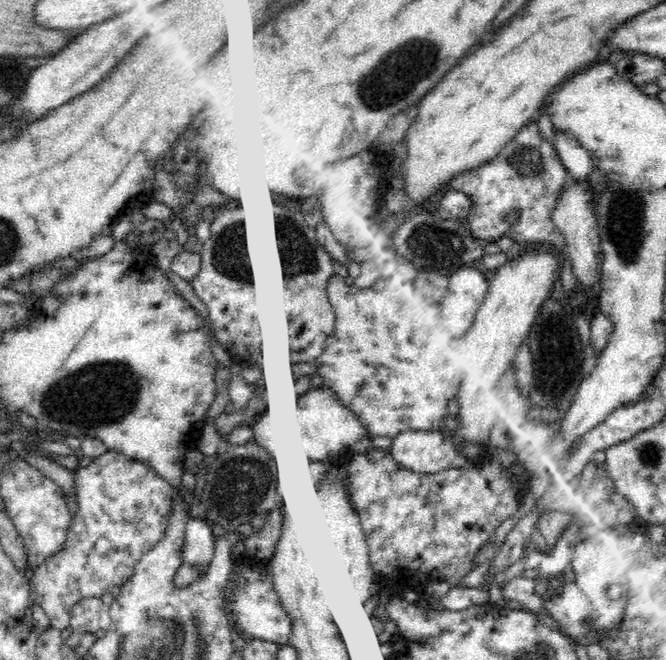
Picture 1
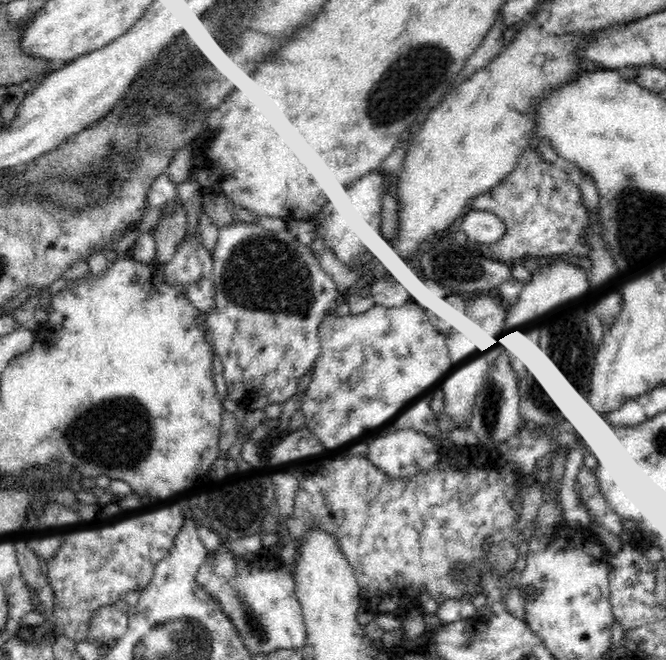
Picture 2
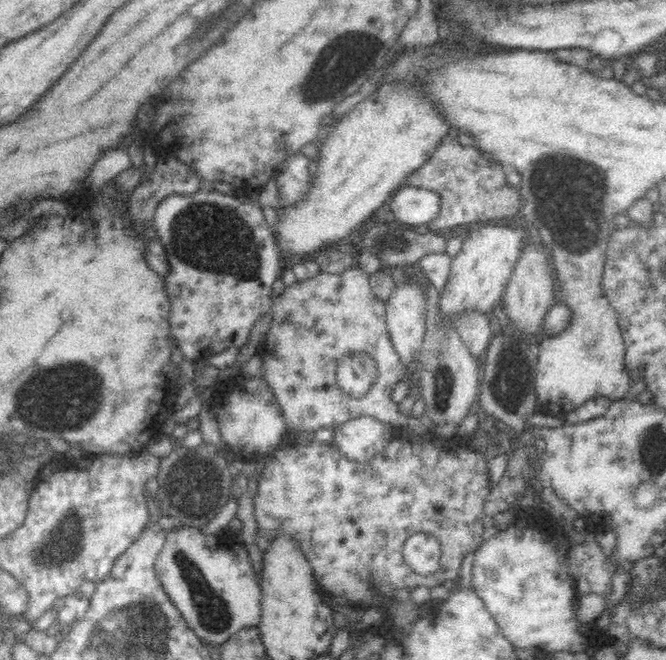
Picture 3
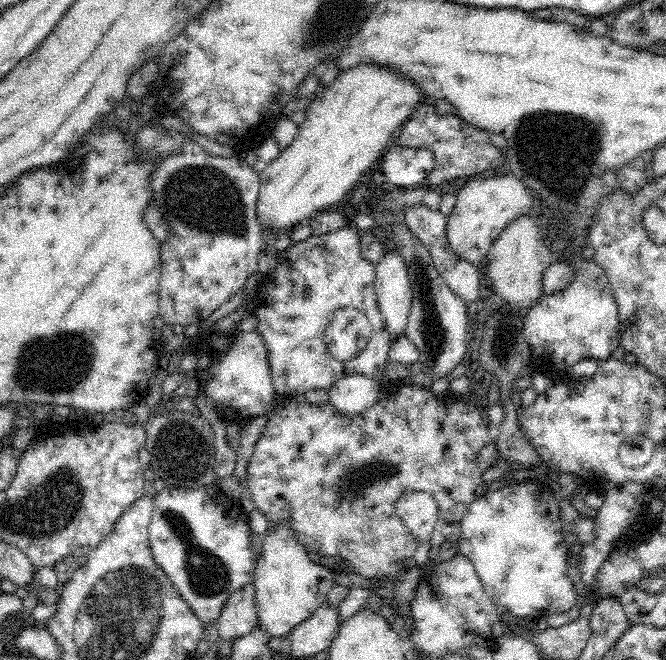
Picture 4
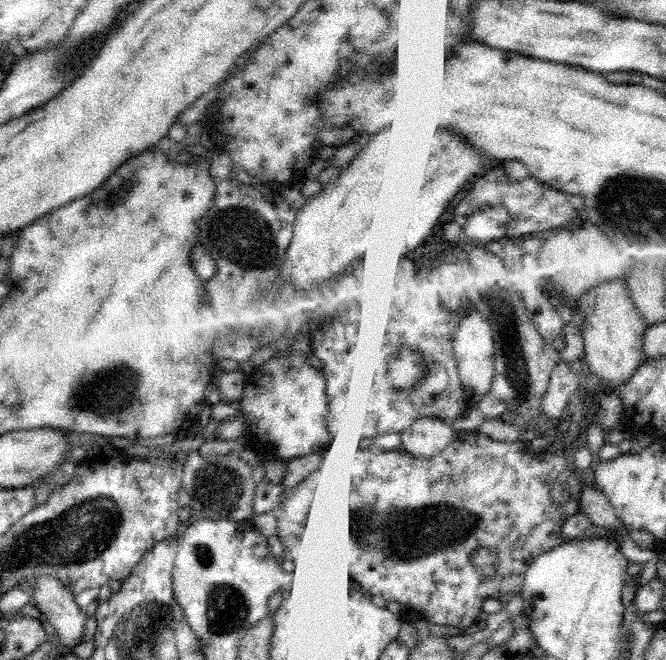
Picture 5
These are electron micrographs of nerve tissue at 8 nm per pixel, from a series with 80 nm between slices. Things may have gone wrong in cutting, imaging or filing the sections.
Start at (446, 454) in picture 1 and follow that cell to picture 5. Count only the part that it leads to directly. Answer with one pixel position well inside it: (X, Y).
(425, 438)

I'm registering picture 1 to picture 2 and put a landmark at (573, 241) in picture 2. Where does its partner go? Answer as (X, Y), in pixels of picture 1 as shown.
(554, 220)

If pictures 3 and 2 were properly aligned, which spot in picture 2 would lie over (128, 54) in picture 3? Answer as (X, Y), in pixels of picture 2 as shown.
(181, 81)

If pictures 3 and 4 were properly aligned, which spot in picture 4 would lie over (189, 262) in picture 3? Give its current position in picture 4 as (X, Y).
(179, 224)

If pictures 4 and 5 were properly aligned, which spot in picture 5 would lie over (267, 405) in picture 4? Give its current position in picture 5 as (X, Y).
(315, 446)

